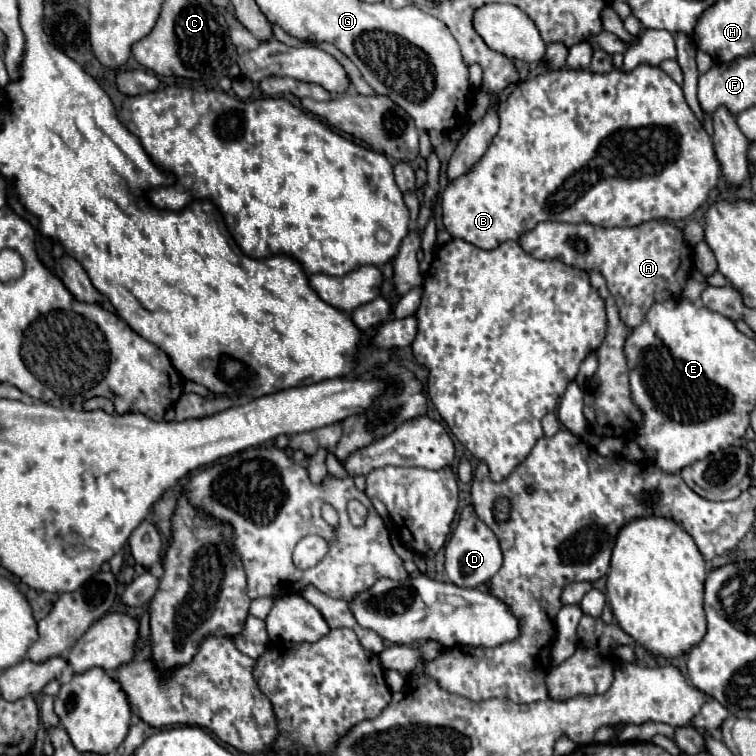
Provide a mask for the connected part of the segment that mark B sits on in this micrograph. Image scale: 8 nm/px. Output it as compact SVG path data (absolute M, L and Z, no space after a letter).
M640 64L632 72L619 72L614 70L605 74L597 74L590 70L572 70L572 68L558 68L550 70L544 74L538 74L530 80L518 82L512 94L506 98L506 104L502 102L498 108L500 116L500 130L490 142L486 154L460 178L452 180L444 190L442 190L442 212L444 212L444 226L452 234L452 238L462 238L478 248L496 248L498 244L506 240L518 240L518 236L526 230L532 230L538 222L544 220L556 220L556 222L590 222L598 224L604 228L612 226L638 226L648 220L682 220L696 212L706 200L710 190L718 182L720 174L720 164L714 156L712 140L702 128L702 124L696 120L692 110L688 108L682 88L662 70L654 66Z

